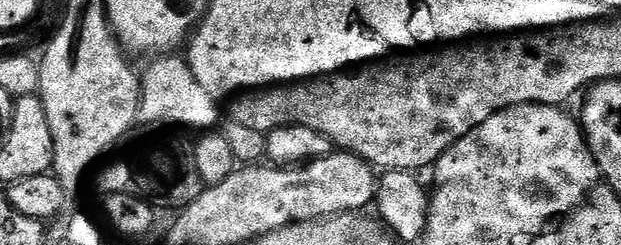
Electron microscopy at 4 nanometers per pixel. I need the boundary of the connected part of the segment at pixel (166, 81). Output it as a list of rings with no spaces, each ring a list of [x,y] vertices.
[[[160,54],[148,64],[148,69],[142,72],[140,81],[140,115],[139,119],[144,120],[148,126],[179,126],[184,128],[212,128],[220,120],[220,112],[222,116],[221,105],[210,94],[206,94],[206,90],[202,90],[202,82],[198,82],[198,78],[194,78],[194,74],[190,70],[187,59],[180,54]]]

